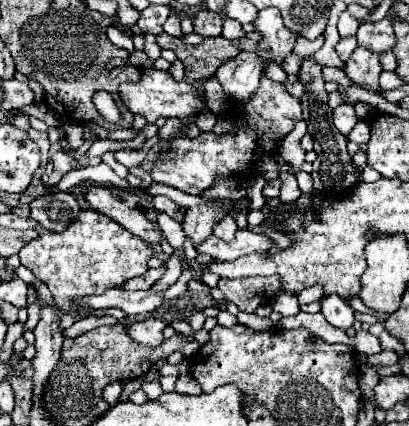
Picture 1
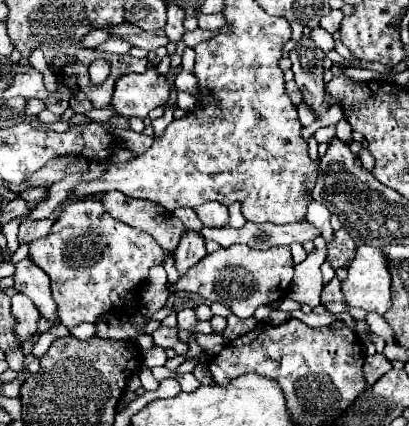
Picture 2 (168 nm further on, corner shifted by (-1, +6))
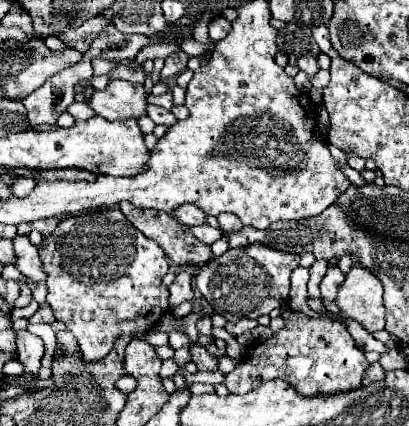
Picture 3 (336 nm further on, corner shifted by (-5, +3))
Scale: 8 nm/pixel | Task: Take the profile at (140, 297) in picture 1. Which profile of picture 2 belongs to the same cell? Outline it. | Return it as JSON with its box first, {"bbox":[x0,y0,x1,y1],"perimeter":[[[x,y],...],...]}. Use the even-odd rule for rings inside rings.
{"bbox":[167,245,293,317],"perimeter":[[[231,245],[229,249],[219,249],[209,253],[183,273],[175,283],[167,283],[169,293],[191,291],[203,295],[207,301],[219,301],[231,307],[237,317],[251,317],[259,305],[271,305],[285,297],[293,279],[293,257],[287,245],[271,249],[253,249],[249,245]]]}

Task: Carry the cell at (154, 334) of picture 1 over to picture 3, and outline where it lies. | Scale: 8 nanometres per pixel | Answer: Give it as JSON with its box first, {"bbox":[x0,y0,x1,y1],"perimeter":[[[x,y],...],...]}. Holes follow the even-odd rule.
{"bbox":[191,346,219,372],"perimeter":[[[191,346],[191,356],[193,356],[193,362],[195,362],[197,370],[201,370],[201,372],[217,372],[219,360],[209,356],[203,346]]]}

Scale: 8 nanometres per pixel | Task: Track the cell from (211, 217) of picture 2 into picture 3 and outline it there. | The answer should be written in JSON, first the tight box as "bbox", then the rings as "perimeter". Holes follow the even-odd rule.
{"bbox":[173,204,207,226],"perimeter":[[[183,204],[181,208],[173,210],[173,218],[179,220],[181,224],[185,224],[185,226],[199,226],[199,224],[205,222],[207,214],[199,208],[195,208],[193,204]]]}

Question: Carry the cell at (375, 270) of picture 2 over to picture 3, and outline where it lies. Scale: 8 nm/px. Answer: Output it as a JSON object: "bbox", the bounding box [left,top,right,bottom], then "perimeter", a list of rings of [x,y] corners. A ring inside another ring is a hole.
{"bbox":[335,264,385,334],"perimeter":[[[353,264],[345,282],[339,286],[335,304],[371,334],[385,328],[383,286],[361,264]]]}

